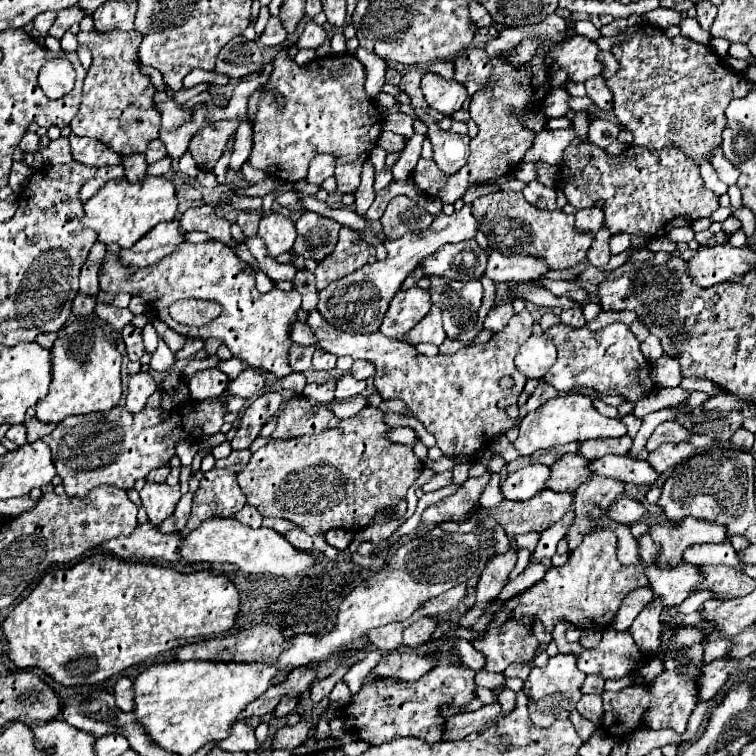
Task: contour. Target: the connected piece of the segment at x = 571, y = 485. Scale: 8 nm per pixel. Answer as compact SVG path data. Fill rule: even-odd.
M578 453L562 455L558 463L550 465L550 479L546 481L546 489L558 491L558 493L576 491L586 479L592 477L592 473L586 469L588 463L590 461Z

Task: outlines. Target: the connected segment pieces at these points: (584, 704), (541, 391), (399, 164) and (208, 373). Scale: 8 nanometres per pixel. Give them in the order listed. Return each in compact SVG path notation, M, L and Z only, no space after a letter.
M584 695L584 697L578 701L576 709L578 709L578 713L580 713L584 719L592 721L594 725L600 725L600 721L602 721L602 711L604 711L604 707L602 707L602 697L600 697L600 695Z
M548 383L538 385L536 391L530 395L528 403L524 403L524 405L520 407L520 417L518 417L518 419L522 419L522 417L524 417L526 413L530 413L530 411L536 411L538 407L542 407L546 401L550 401L550 399L554 399L554 397L558 397L558 391L556 391L554 387L550 387Z
M412 135L406 143L406 149L402 151L400 159L392 165L392 173L394 173L394 179L396 181L406 181L410 179L418 159L420 159L420 147L422 147L422 141L424 141L424 135Z
M204 369L190 377L190 397L196 401L222 395L228 387L228 375L220 369Z

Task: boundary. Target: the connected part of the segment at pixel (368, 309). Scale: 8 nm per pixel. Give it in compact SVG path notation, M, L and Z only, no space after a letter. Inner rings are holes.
M464 205L462 211L452 215L440 215L432 221L432 225L422 233L408 233L400 239L386 239L386 251L388 257L384 261L376 261L374 265L366 265L334 283L330 283L326 289L320 291L318 311L320 315L340 331L348 333L370 333L378 331L384 313L388 309L388 303L398 293L402 281L416 269L416 263L424 259L426 255L434 253L438 247L446 243L460 243L466 239L472 239L478 233L478 219L472 215L472 205Z

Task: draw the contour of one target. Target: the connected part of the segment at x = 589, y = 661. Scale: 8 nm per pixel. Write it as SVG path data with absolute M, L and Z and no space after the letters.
M606 629L602 641L594 649L586 649L578 655L578 669L584 673L602 675L604 679L620 679L636 673L646 663L646 657L636 647L628 631Z

